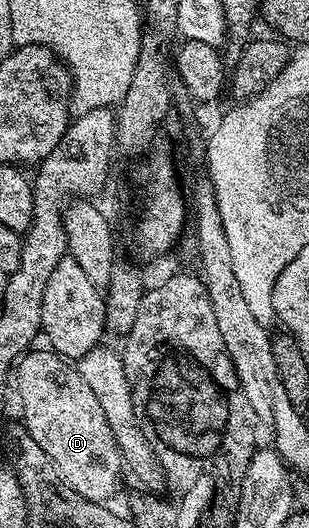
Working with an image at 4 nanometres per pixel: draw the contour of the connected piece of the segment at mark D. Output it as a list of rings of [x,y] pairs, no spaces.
[[[49,348],[31,349],[22,355],[16,363],[16,378],[18,374],[18,398],[22,401],[22,418],[26,431],[52,456],[52,464],[64,476],[64,480],[77,494],[93,502],[109,503],[110,497],[118,490],[118,485],[124,478],[122,454],[118,450],[116,440],[112,436],[112,428],[108,428],[108,416],[104,416],[104,408],[100,408],[92,388],[84,384],[77,369],[67,359],[61,358]]]

